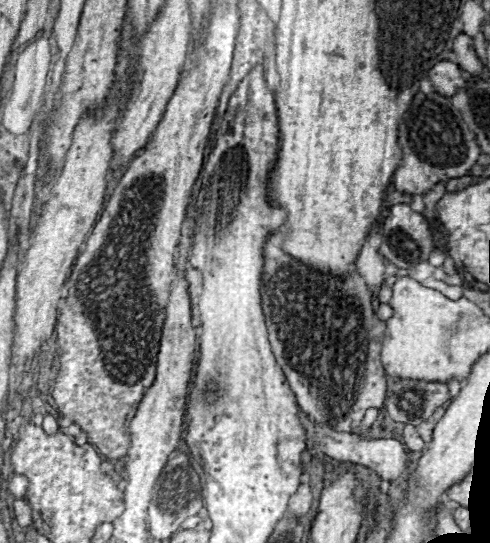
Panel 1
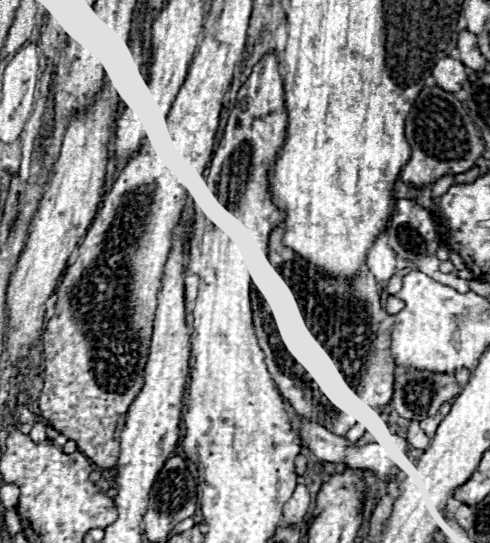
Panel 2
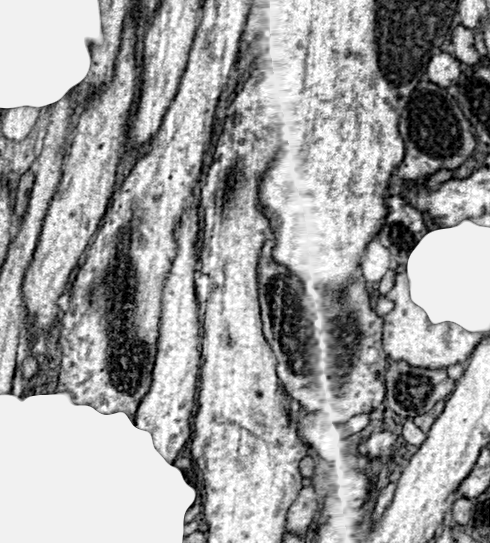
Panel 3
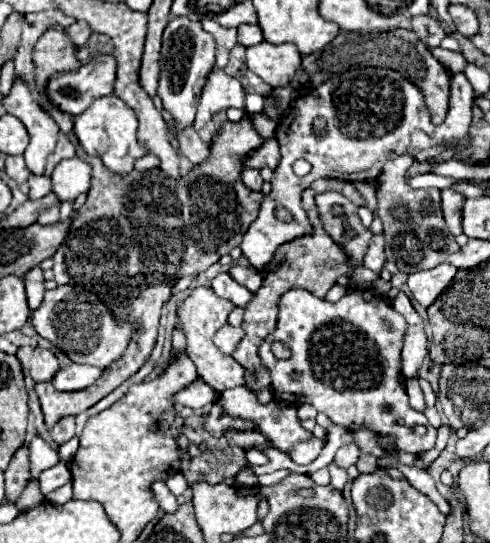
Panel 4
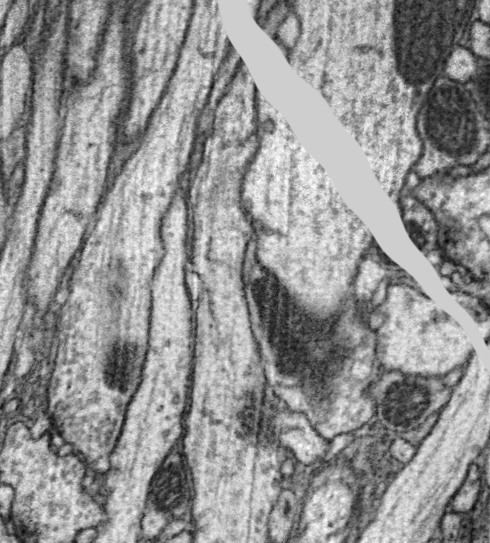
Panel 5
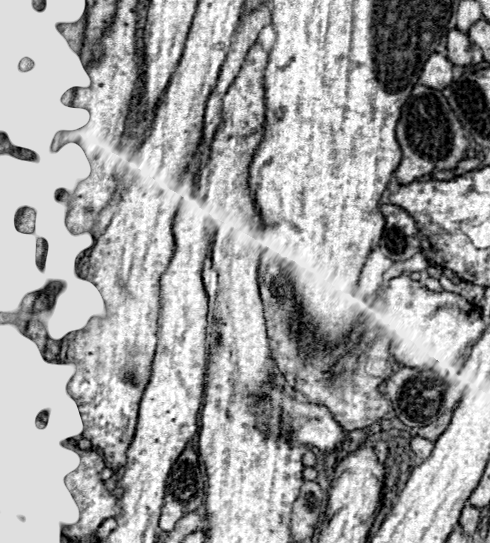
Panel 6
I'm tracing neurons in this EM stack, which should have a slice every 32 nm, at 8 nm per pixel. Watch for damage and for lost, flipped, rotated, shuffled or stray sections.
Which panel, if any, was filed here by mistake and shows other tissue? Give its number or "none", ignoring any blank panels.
4

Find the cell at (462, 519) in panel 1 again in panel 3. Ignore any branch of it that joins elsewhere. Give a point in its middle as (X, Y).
(464, 509)

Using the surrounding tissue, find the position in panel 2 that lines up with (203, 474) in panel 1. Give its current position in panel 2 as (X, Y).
(199, 478)

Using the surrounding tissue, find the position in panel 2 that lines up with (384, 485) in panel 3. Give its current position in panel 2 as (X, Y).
(382, 494)

